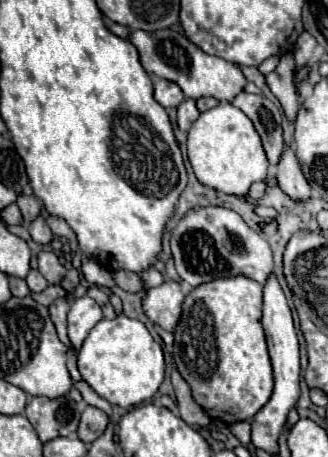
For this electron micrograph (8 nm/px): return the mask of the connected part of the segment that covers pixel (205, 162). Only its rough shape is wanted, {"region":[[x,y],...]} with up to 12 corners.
{"region":[[232,104],[188,130],[200,184],[246,196],[268,174],[254,124]]}

